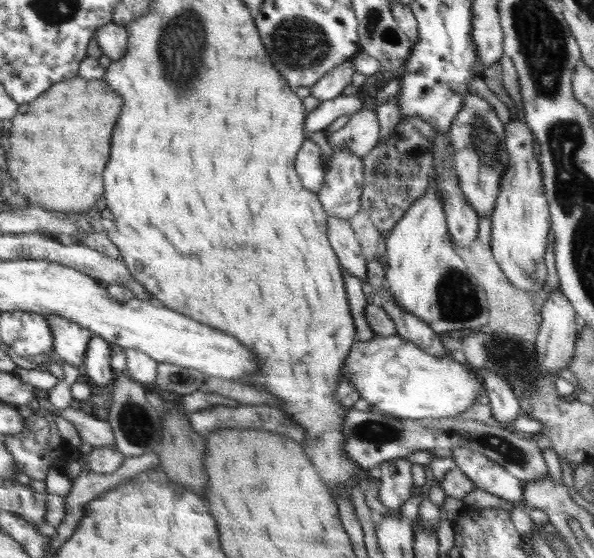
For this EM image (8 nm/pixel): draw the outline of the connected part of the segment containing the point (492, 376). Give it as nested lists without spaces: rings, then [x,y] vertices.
[[[484,368],[478,374],[483,380],[486,390],[484,400],[488,403],[493,418],[505,427],[513,427],[520,412],[520,404],[512,386],[504,376],[494,370]]]

